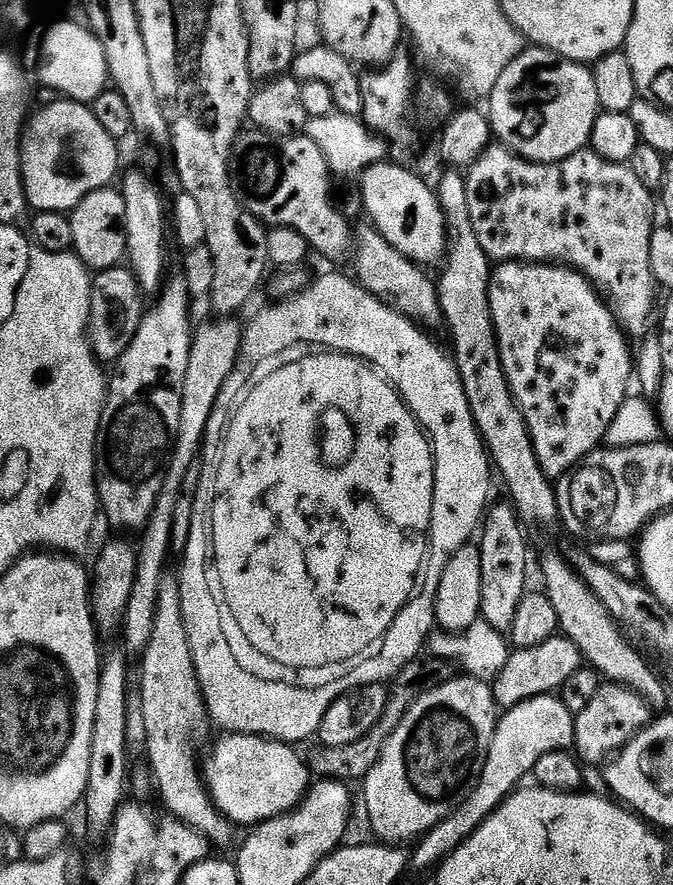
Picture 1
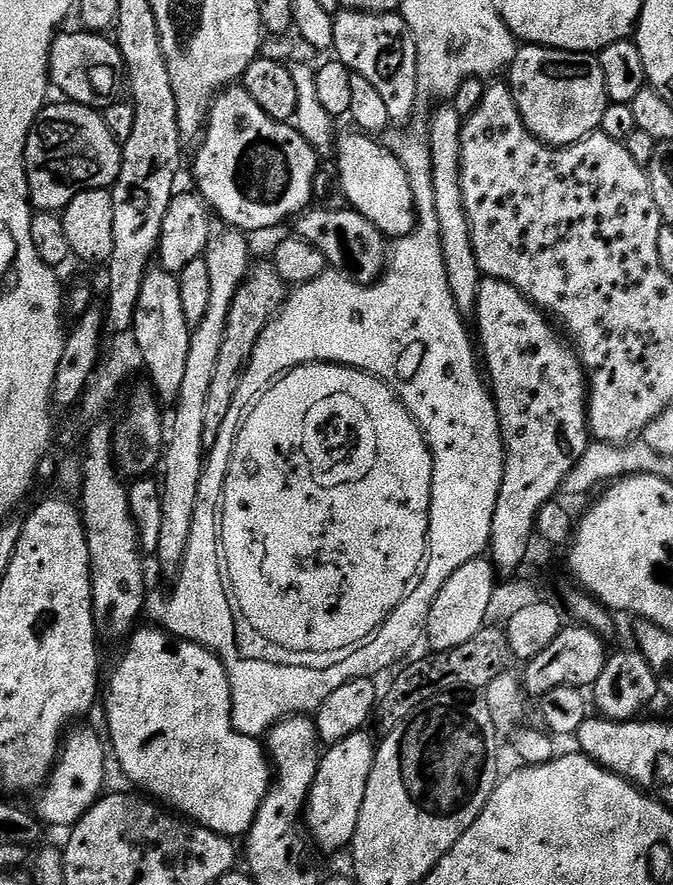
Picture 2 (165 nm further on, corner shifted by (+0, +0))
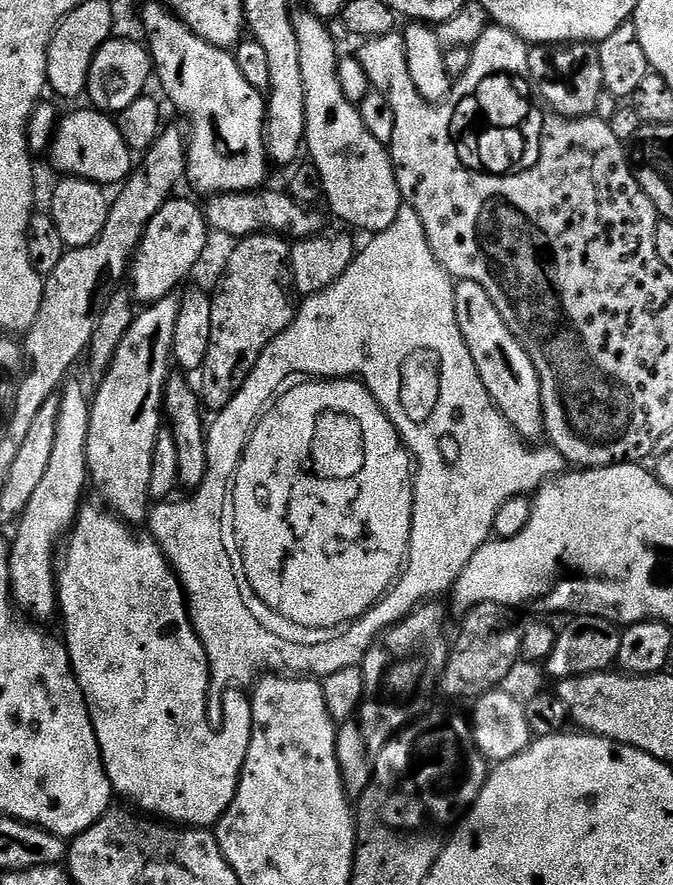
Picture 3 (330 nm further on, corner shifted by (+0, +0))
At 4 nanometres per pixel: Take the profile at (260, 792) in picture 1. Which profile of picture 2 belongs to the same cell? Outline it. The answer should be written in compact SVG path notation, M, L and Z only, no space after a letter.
M163 627L144 628L132 633L127 641L128 649L120 656L120 661L116 664L116 669L112 673L107 673L108 689L103 689L102 704L104 700L104 712L108 715L108 736L112 739L112 752L116 755L116 760L120 763L122 771L128 775L128 780L132 784L137 784L141 793L155 798L161 805L175 810L181 817L187 818L204 828L214 830L218 834L229 838L243 837L251 828L262 802L266 798L268 789L272 786L274 779L274 769L266 755L266 748L255 736L244 736L232 727L232 695L230 694L230 682L224 669L224 664L216 653L208 648L203 648L197 644L192 644L188 640L181 640L169 634Z

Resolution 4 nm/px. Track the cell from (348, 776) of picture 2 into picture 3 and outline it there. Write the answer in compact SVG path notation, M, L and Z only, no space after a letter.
M425 602L390 628L385 628L377 640L364 655L364 697L360 708L351 720L339 725L336 733L336 753L340 763L340 772L344 776L344 789L349 797L359 797L370 786L382 750L392 737L403 732L413 720L417 719L429 707L428 699L437 691L450 651L450 632L448 636L448 616L450 612L440 602Z

